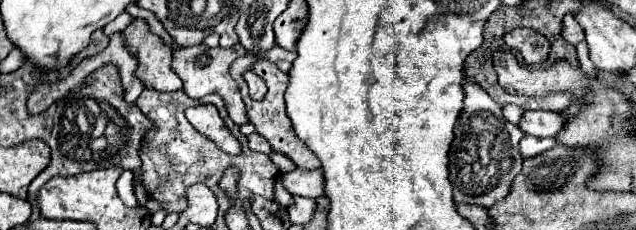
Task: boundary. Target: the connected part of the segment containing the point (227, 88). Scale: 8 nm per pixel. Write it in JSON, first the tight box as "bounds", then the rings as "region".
{"bounds":[171,43,249,125],"region":[[[237,43],[235,47],[229,47],[229,49],[223,49],[223,47],[205,47],[205,45],[191,45],[191,47],[177,47],[173,51],[173,61],[171,61],[171,69],[181,77],[183,81],[183,91],[191,97],[191,99],[201,99],[209,93],[217,93],[223,101],[225,101],[225,107],[227,107],[227,113],[229,117],[237,123],[237,125],[243,125],[243,123],[249,123],[247,117],[245,117],[245,105],[243,105],[243,99],[241,99],[241,93],[239,93],[239,87],[237,83],[229,77],[229,65],[231,61],[235,61],[237,57],[245,55],[245,47],[241,43]]]}

